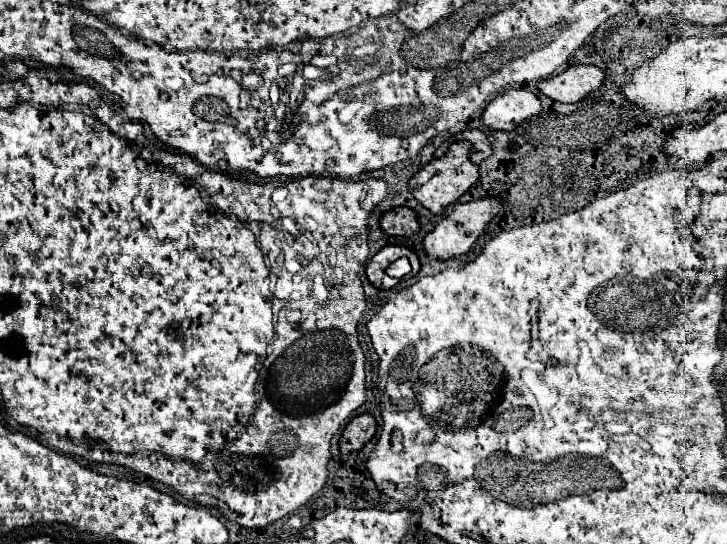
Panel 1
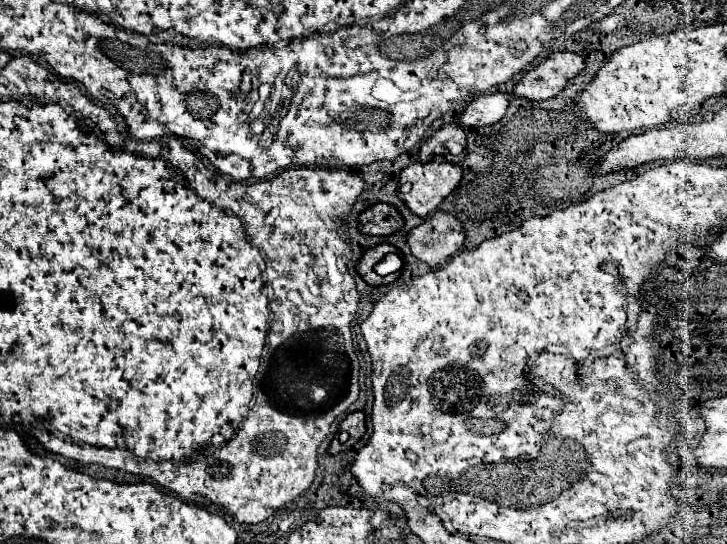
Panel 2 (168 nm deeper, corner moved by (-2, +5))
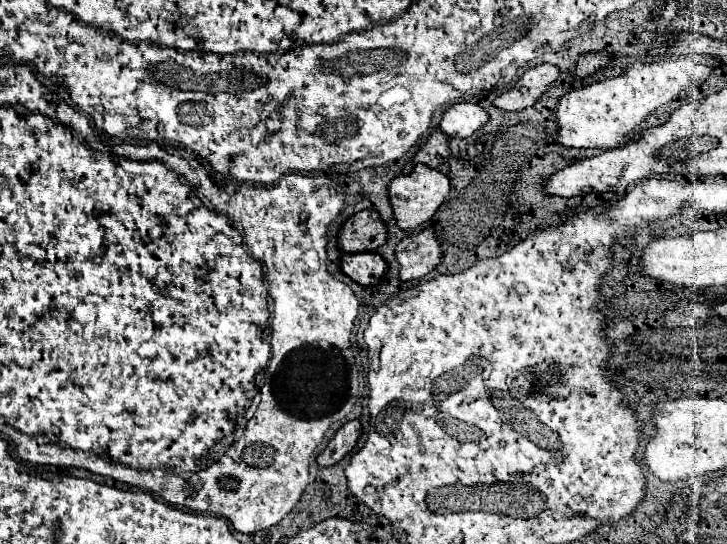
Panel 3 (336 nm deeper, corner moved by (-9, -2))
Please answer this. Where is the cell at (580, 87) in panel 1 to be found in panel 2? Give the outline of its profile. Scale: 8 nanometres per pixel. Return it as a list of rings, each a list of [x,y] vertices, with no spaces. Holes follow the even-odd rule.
[[[554,52],[548,60],[530,70],[514,88],[514,96],[528,100],[548,100],[560,94],[566,84],[586,70],[582,56],[574,52]]]

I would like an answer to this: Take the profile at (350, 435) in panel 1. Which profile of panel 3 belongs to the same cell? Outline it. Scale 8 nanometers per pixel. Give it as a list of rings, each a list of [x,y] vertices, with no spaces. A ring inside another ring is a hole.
[[[347,421],[327,443],[327,449],[317,455],[317,465],[319,467],[329,467],[329,465],[335,465],[339,463],[357,443],[361,435],[361,423],[359,421]]]

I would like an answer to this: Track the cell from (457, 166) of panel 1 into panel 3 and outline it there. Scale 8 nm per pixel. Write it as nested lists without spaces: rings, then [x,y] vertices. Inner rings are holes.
[[[415,165],[411,175],[399,175],[389,183],[389,201],[397,221],[397,227],[405,231],[413,231],[417,225],[431,219],[431,215],[439,209],[439,205],[449,195],[449,179],[437,171],[429,169],[427,165]]]

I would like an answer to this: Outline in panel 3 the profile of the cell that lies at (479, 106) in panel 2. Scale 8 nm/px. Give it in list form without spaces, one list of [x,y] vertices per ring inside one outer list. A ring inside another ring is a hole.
[[[457,103],[451,105],[439,123],[439,129],[451,139],[465,139],[473,135],[481,125],[485,125],[489,115],[475,103]]]

